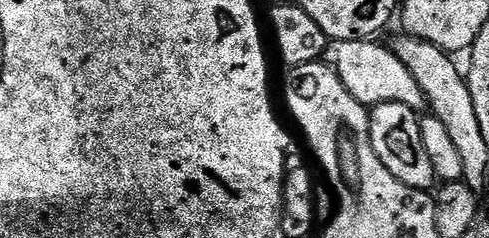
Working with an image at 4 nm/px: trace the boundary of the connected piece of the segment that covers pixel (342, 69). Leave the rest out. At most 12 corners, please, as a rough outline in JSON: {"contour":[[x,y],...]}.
{"contour":[[331,41],[325,64],[363,105],[425,102],[386,44]]}

